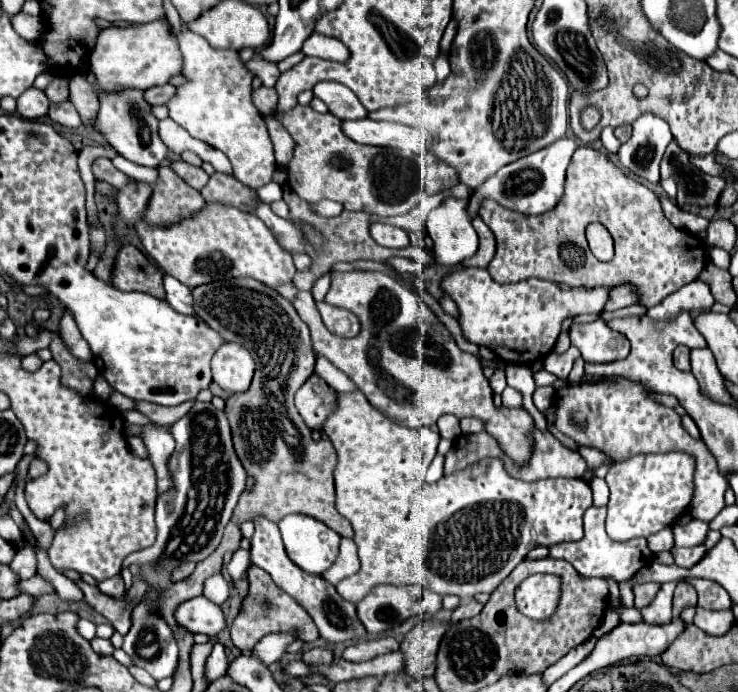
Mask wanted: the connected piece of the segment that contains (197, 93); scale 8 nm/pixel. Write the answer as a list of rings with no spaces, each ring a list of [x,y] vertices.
[[[191,30],[179,32],[179,44],[185,56],[183,76],[187,76],[189,82],[179,86],[177,96],[169,100],[169,116],[191,132],[191,136],[219,148],[231,160],[233,174],[240,182],[253,189],[268,184],[277,164],[263,114],[251,102],[253,74],[239,62],[237,52],[209,48],[207,40]]]

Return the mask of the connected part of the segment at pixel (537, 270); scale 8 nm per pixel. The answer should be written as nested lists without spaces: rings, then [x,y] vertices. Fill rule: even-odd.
[[[585,144],[573,154],[565,196],[553,210],[527,216],[507,210],[493,200],[485,200],[479,216],[497,238],[497,252],[487,270],[491,278],[501,284],[527,278],[585,288],[617,288],[631,284],[635,286],[639,304],[653,308],[669,294],[697,280],[701,270],[709,264],[707,244],[699,236],[675,228],[663,214],[655,192],[625,176],[605,152]],[[589,222],[601,222],[611,232],[615,240],[613,260],[599,262],[591,254],[583,232]]]

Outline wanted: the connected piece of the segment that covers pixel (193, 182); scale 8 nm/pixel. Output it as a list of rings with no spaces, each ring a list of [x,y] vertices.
[[[183,160],[173,162],[171,168],[173,168],[189,186],[193,186],[193,188],[197,188],[197,190],[201,190],[201,188],[207,184],[207,180],[209,180],[209,174],[207,174],[203,168],[193,166],[193,164],[187,164],[187,162],[183,162]]]

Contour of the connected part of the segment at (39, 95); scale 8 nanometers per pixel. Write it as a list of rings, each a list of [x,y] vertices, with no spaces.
[[[31,86],[27,88],[19,98],[17,98],[17,112],[27,118],[27,120],[35,120],[47,114],[47,96],[43,90]]]

